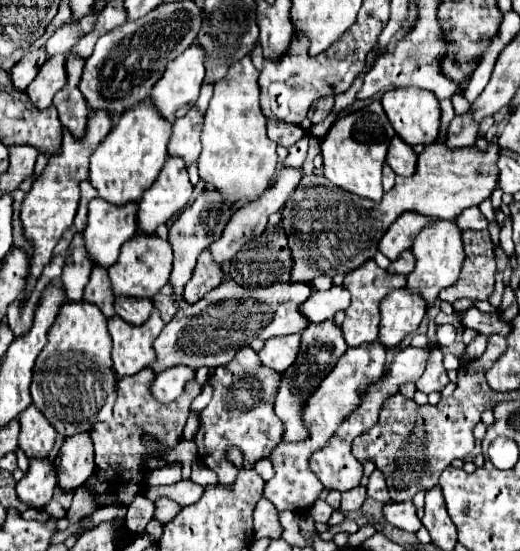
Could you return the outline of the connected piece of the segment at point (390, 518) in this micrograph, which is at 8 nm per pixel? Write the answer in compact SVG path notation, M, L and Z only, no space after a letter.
M412 501L388 503L384 507L384 517L386 517L388 523L392 523L394 527L398 527L402 531L408 531L408 533L418 533L418 529L422 527Z

